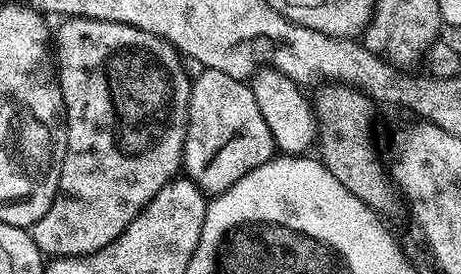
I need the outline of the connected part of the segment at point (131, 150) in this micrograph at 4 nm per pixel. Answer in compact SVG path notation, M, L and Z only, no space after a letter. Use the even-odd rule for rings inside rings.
M69 18L60 23L59 30L57 26L53 34L53 54L57 59L59 87L63 97L63 109L67 116L67 151L61 168L59 190L55 194L53 204L49 208L49 212L45 212L45 216L41 216L41 220L37 220L35 225L30 227L29 233L44 256L75 258L79 254L97 252L101 248L105 248L105 244L117 240L117 236L121 236L121 232L125 232L125 228L129 228L131 221L146 208L149 200L153 200L153 196L157 196L157 192L161 192L165 183L172 181L180 173L192 79L189 74L187 78L186 72L183 71L182 64L184 65L184 63L181 61L179 51L167 39L157 36L153 32L145 32L141 28L133 28L129 24L102 22L92 18Z

